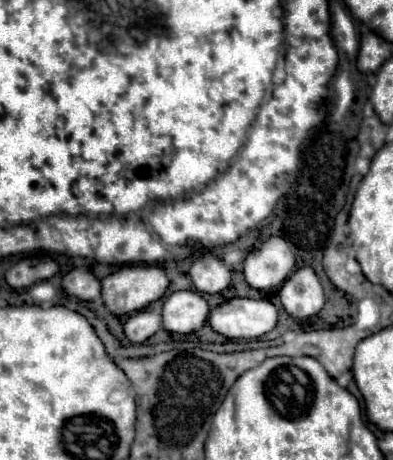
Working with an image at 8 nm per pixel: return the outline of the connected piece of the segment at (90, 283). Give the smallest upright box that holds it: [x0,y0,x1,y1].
[62,269,100,301]

